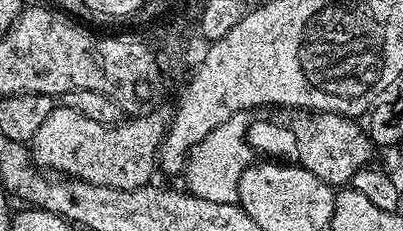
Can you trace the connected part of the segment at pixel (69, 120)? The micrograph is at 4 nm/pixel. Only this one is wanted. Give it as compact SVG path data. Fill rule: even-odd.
M61 104L55 105L52 116L44 120L40 132L36 132L32 143L32 154L42 154L42 158L74 158L74 171L69 177L82 178L97 186L111 186L121 190L131 190L137 186L145 186L151 181L150 173L156 170L156 155L160 143L166 133L168 122L158 114L146 114L143 118L123 121L115 126L96 124L96 120L88 120L88 116L80 116L80 112L72 112L72 108Z

